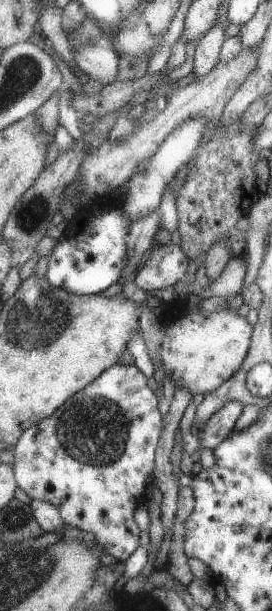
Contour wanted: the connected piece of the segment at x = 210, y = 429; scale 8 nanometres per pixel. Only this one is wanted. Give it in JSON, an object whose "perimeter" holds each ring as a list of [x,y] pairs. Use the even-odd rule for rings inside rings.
{"perimeter":[[[234,400],[213,413],[200,431],[201,446],[215,450],[232,433],[244,407]]]}

